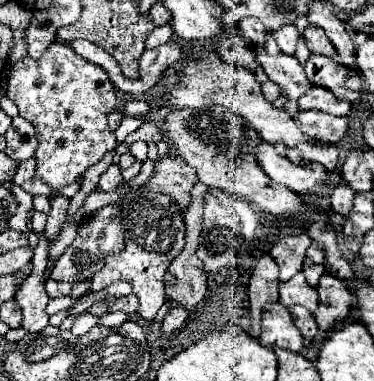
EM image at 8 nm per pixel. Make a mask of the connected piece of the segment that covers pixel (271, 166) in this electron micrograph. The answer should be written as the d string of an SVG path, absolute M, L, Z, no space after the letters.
M262 143L258 147L256 159L272 181L286 185L288 189L292 189L296 193L318 191L328 181L328 171L324 169L324 165L320 165L320 163L310 163L306 167L292 165L286 157L280 157L276 153L274 145L270 145L270 143Z

